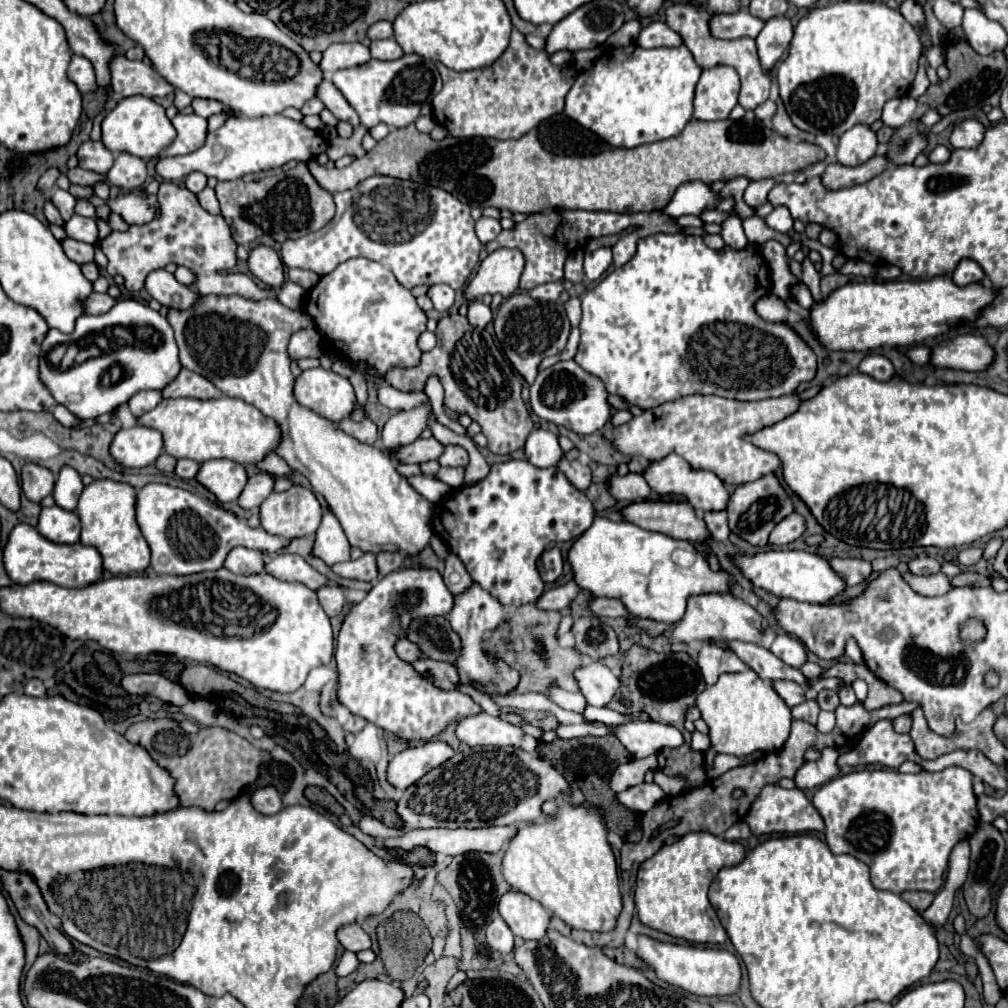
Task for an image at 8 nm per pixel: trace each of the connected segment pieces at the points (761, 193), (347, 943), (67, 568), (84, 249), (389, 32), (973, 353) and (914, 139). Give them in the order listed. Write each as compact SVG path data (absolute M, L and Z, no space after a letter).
M765 178L765 180L755 180L749 184L749 188L745 190L745 202L749 206L763 206L767 202L767 194L769 190L775 186L773 178Z
M349 924L337 932L337 938L345 950L351 952L361 952L371 948L371 938L369 934L359 926L359 924Z
M17 524L9 540L3 548L3 566L7 576L15 584L29 584L33 580L47 580L59 586L67 588L79 588L87 586L93 580L99 580L103 574L101 566L101 556L93 546L83 546L83 544L55 544L41 536L33 526L29 524Z
M65 238L65 240L61 240L61 246L63 246L63 252L75 264L87 264L93 260L93 246L91 244L85 244L85 242L79 242L73 238Z
M377 22L377 24L369 26L369 30L367 30L367 36L369 36L371 40L391 38L391 36L393 36L393 26L391 26L391 22Z
M961 334L933 346L931 362L939 368L967 372L987 370L995 360L995 350L981 334Z
M913 120L895 130L895 134L891 136L891 142L889 142L887 156L893 162L893 166L913 164L915 156L919 152L923 152L925 146L927 146L927 142L923 138L923 128L917 120Z

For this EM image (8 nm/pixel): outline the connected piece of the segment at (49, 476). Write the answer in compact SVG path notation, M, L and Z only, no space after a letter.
M27 462L23 466L21 488L31 502L41 502L47 494L51 494L53 484L55 484L55 474L49 468L33 462Z

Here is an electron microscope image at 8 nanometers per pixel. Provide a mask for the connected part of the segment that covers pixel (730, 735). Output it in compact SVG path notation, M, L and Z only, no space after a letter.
M745 670L739 674L721 674L713 686L707 686L697 696L695 706L709 726L711 746L705 752L707 766L711 766L717 754L749 756L757 750L769 752L781 748L789 736L789 706L777 696L773 684L769 680L761 680L753 670Z

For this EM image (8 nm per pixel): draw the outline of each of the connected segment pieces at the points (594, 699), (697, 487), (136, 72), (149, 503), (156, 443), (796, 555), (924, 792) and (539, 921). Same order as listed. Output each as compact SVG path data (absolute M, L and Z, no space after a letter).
M591 662L583 668L577 668L573 676L581 694L587 698L587 704L593 706L605 706L619 688L619 676L615 676L601 662Z
M669 454L661 460L649 462L643 470L643 478L651 486L651 490L659 496L681 496L685 498L695 510L707 512L707 510L723 510L727 506L729 492L723 486L723 482L709 470L695 470L685 458L677 454Z
M119 56L111 62L111 86L119 96L143 94L147 98L167 96L175 88L157 70L143 60L127 60Z
M147 484L137 492L137 524L149 542L151 548L151 568L157 574L195 574L203 570L217 570L223 566L223 560L227 552L235 546L245 546L245 548L255 548L261 552L279 552L291 544L289 538L283 536L271 536L263 528L249 528L245 522L237 520L231 512L223 510L221 506L213 506L207 500L183 490L175 488L169 484Z
M133 426L117 432L111 442L111 456L125 468L143 468L159 458L161 448L161 432L147 426Z
M767 550L757 554L733 554L731 560L753 586L763 588L779 598L825 604L845 590L843 580L829 568L829 562L825 558L803 550Z
M945 768L941 772L923 772L923 774L901 774L897 770L857 770L845 776L837 776L833 780L829 780L827 784L823 784L817 794L813 796L813 806L817 808L817 812L821 814L823 822L825 822L825 840L827 846L831 848L833 854L851 854L855 858L859 858L861 862L869 864L871 868L871 882L875 888L881 890L889 890L895 894L903 894L905 890L927 890L927 892L939 892L945 884L945 872L947 872L947 864L949 864L949 854L951 850L961 842L967 840L979 826L979 812L977 812L977 798L973 794L973 776L963 770L963 768Z
M509 890L501 896L499 914L511 932L523 940L539 940L551 918L551 914L537 900L519 890Z

